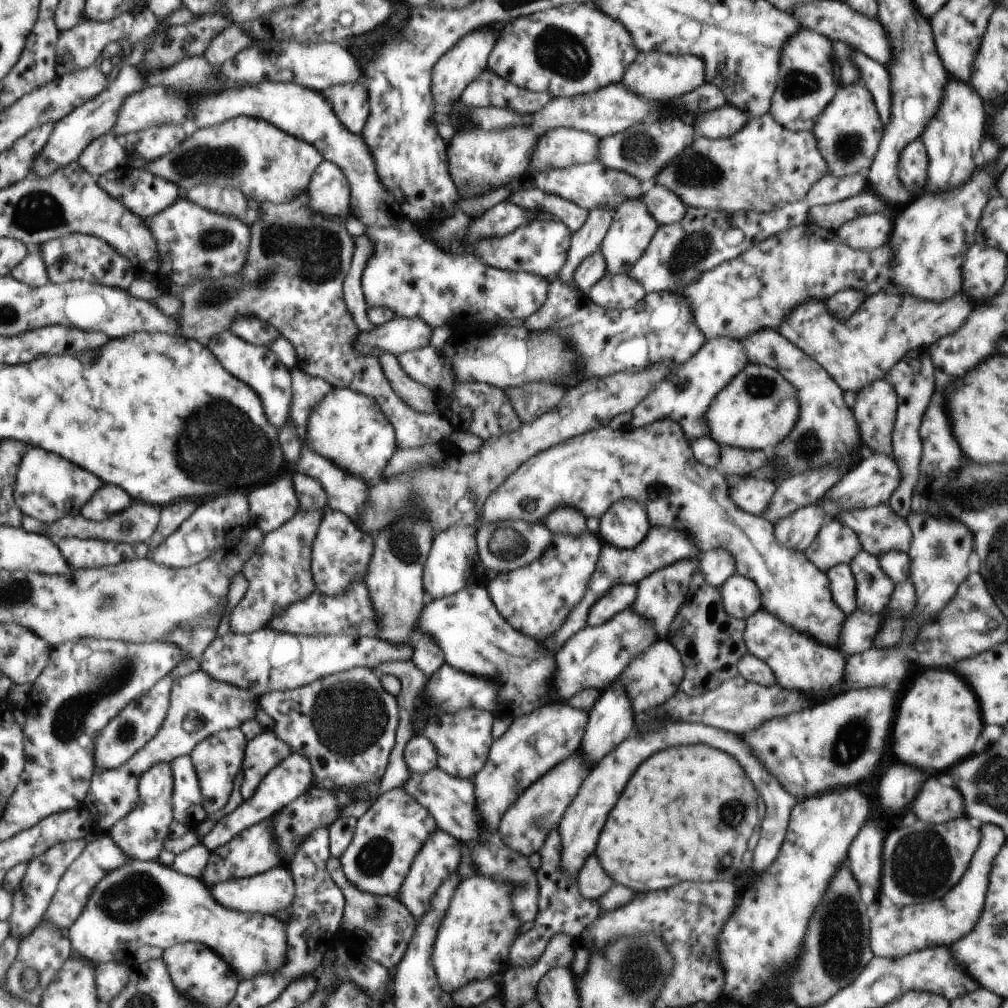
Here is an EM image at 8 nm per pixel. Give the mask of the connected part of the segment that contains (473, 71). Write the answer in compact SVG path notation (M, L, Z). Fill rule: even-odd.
M480 28L470 32L468 36L464 36L452 50L448 50L434 66L432 70L432 94L434 94L434 124L436 130L440 134L440 138L444 138L446 142L456 134L450 114L455 103L460 103L460 94L464 92L464 88L468 86L482 68L488 66L486 60L497 42L496 34L490 28Z

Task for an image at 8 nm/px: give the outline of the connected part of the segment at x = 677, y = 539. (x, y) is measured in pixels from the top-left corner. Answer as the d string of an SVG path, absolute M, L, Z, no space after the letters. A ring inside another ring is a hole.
M651 526L646 538L634 548L626 550L602 544L598 562L596 563L596 570L592 573L584 598L574 607L574 610L570 611L568 618L564 621L564 626L547 639L546 646L550 648L550 651L556 652L554 650L556 644L560 648L572 634L576 634L576 632L586 626L590 606L602 595L605 595L614 585L637 584L649 574L671 565L673 562L700 556L699 548L693 544L692 539L689 539L685 533L680 534L680 532L670 530L670 528L662 528L662 526L660 528L652 528Z

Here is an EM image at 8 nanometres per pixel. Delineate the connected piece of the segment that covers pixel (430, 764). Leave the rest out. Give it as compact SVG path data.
M424 735L412 737L404 747L403 757L410 771L422 774L437 767L437 750Z

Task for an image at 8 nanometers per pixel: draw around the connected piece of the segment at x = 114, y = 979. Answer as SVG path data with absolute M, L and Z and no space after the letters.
M122 962L98 963L96 965L96 987L99 1003L109 1004L126 988L131 980L132 964Z

